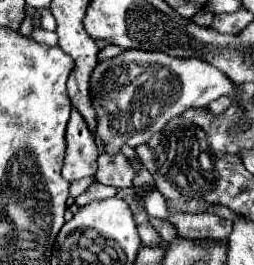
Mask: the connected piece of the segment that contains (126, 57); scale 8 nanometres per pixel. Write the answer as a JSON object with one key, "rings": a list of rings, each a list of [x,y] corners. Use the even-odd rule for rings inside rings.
{"rings":[[[128,49],[112,59],[100,61],[90,75],[90,97],[96,111],[96,135],[104,143],[104,153],[116,155],[124,145],[138,147],[162,131],[170,119],[192,107],[206,107],[222,95],[238,95],[230,79],[214,65],[196,58],[170,57],[162,51]],[[176,61],[178,69],[176,69]],[[178,73],[178,81],[176,81]],[[132,85],[128,107],[112,107],[112,91]]]}

